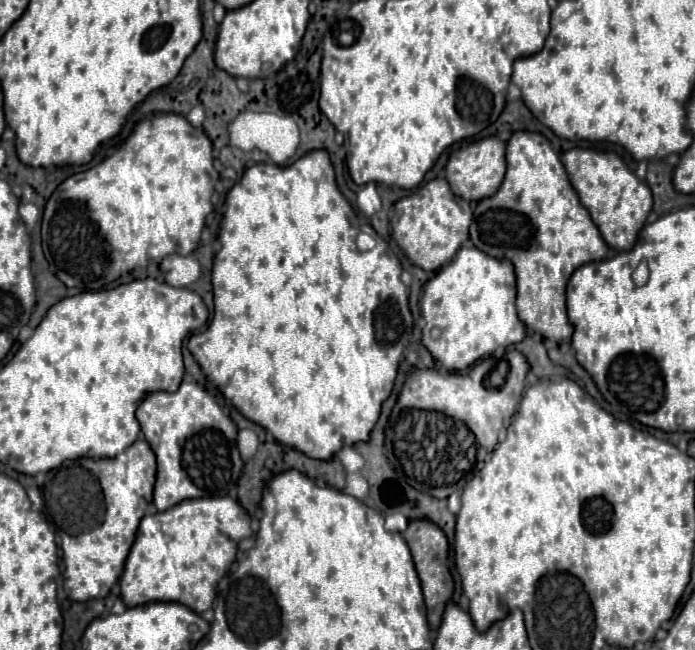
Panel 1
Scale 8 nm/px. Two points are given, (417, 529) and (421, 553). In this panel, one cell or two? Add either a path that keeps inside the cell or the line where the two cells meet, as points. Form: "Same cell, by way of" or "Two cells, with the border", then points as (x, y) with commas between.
Same cell, by way of (425, 541)

